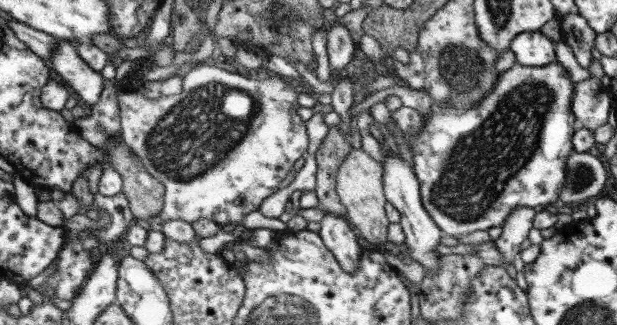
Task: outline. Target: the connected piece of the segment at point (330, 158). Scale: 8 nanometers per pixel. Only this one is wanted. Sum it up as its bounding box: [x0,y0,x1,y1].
[314,126,351,219]

